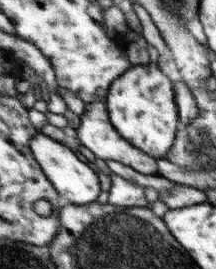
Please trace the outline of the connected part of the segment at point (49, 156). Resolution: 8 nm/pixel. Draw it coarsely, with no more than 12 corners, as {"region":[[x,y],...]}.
{"region":[[38,133],[31,150],[65,202],[100,197],[98,173]]}

